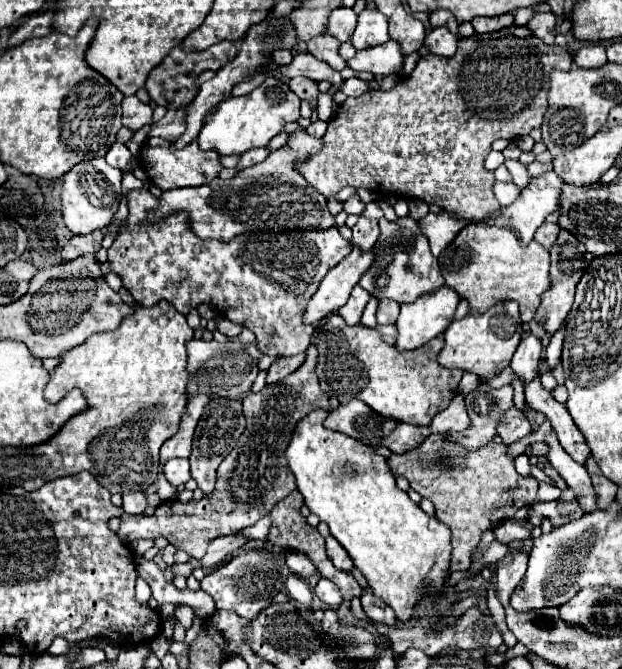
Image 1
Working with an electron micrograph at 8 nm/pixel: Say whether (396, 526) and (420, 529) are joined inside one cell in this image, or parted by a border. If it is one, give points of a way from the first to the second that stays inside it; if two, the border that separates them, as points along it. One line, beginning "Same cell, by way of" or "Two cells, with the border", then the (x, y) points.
Same cell, by way of (408, 527)

